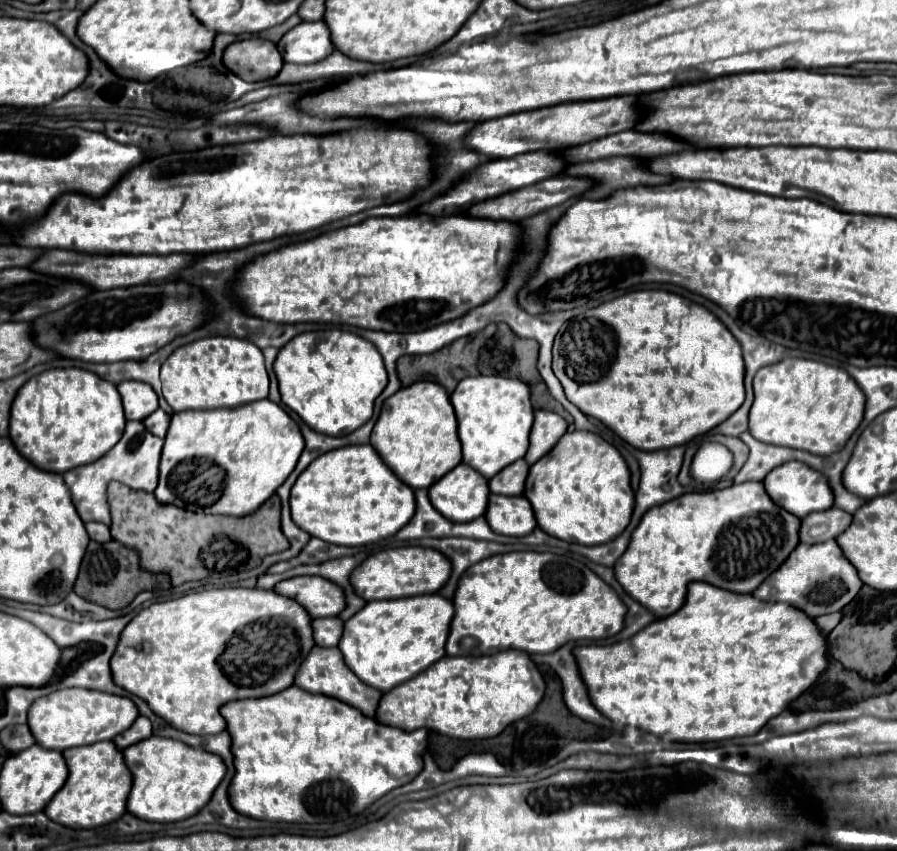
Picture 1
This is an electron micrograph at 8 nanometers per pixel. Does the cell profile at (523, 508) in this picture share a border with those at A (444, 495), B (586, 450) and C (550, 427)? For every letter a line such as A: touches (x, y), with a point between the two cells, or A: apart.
A: touches (487, 504)
B: touches (531, 507)
C: apart

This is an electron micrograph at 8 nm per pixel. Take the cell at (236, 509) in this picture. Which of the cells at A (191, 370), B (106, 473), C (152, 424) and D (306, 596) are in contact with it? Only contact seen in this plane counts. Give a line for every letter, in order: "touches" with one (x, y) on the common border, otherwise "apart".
A: touches (220, 407)
B: touches (158, 466)
C: touches (167, 428)
D: apart

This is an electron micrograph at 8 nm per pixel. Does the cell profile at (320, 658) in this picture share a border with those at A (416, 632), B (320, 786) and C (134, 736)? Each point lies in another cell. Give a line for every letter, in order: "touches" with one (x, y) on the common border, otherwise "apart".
A: touches (354, 672)
B: touches (335, 698)
C: apart

